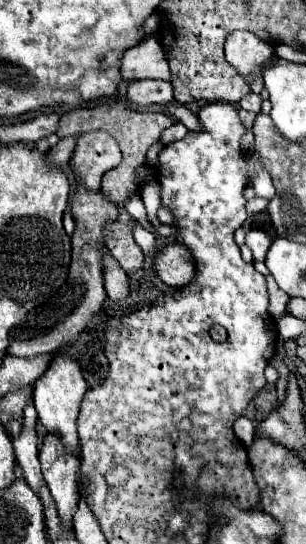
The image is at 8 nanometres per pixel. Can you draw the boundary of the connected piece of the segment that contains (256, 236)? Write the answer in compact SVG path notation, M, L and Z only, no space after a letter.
M250 229L246 233L246 245L252 249L256 261L264 261L266 251L270 247L270 237L264 231L260 231L260 229Z

